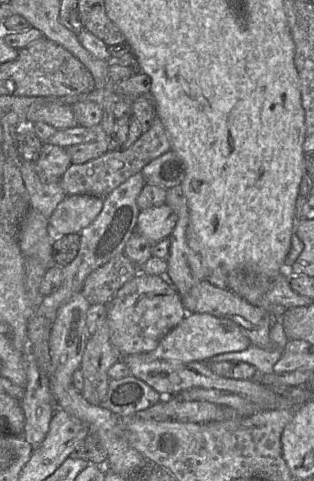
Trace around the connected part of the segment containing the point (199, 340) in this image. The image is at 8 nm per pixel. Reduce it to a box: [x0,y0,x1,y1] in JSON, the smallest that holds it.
[144,313,251,362]

